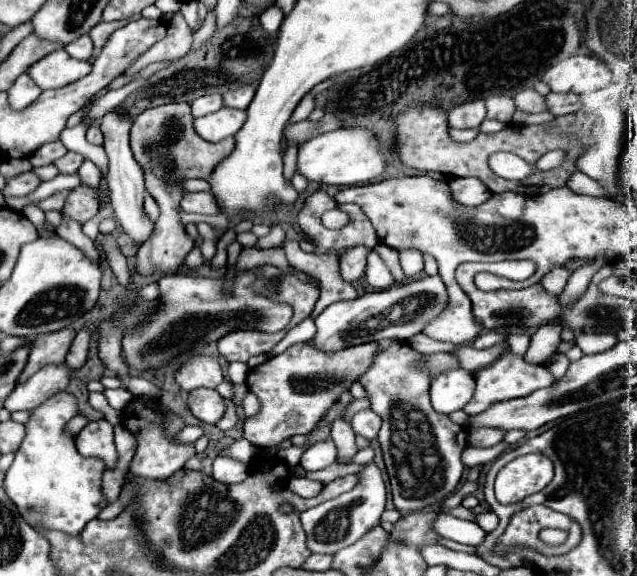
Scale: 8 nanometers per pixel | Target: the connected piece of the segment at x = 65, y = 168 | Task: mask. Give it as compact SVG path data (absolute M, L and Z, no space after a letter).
M67 152L63 158L55 160L55 166L59 168L61 174L73 174L73 172L79 170L79 166L83 164L83 160L85 160L85 158L83 158L81 154L77 154L77 152Z

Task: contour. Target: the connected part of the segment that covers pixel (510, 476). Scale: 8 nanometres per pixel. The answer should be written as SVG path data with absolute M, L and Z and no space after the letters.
M525 454L499 470L495 496L499 502L519 502L543 490L553 478L553 462L543 454Z

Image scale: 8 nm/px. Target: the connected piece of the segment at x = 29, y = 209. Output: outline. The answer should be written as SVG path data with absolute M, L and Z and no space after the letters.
M27 205L22 210L23 214L33 223L36 227L38 234L46 236L45 229L45 212L37 208L35 205Z

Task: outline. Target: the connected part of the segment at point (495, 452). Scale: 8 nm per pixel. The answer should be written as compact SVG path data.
M504 442L487 448L467 446L462 452L461 460L465 467L484 465L488 462L494 461L505 448L506 444Z

